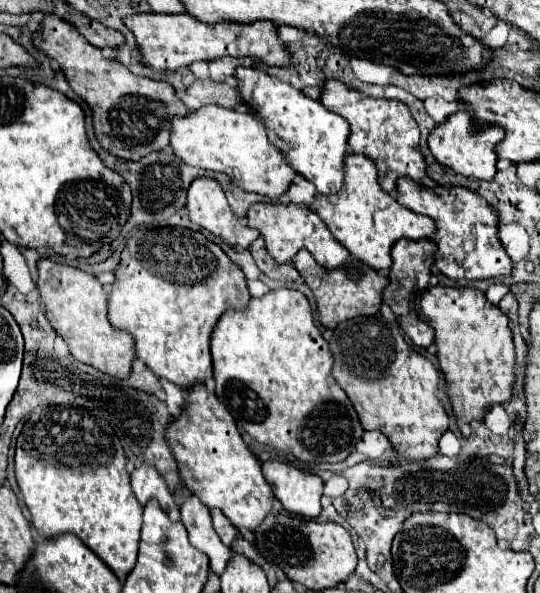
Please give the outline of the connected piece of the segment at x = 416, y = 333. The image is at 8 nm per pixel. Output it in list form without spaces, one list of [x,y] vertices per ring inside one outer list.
[[[400,239],[394,243],[392,247],[392,267],[390,267],[390,283],[382,293],[384,303],[392,309],[392,313],[396,315],[400,327],[404,329],[404,333],[410,337],[410,341],[418,347],[428,347],[432,345],[432,333],[434,329],[430,325],[426,325],[424,321],[418,319],[418,311],[416,311],[416,297],[420,295],[420,291],[424,291],[428,287],[428,279],[430,279],[430,267],[434,263],[432,255],[436,251],[436,245],[430,239]]]

